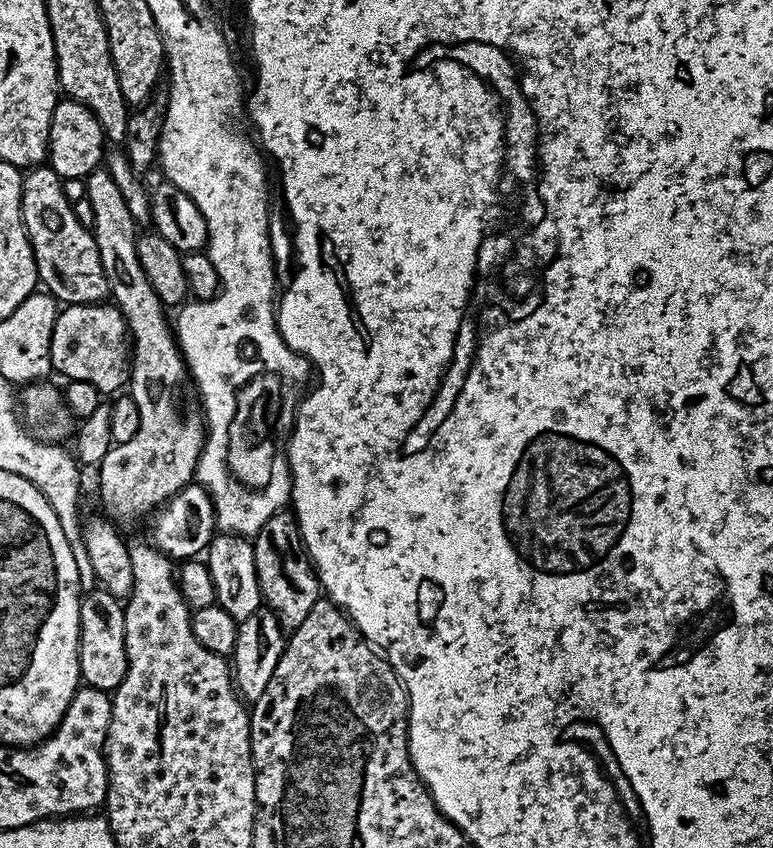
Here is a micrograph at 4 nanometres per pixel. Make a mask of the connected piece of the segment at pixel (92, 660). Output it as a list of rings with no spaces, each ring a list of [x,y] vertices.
[[[89,591],[80,602],[80,679],[87,687],[112,694],[127,673],[124,604],[108,591]]]

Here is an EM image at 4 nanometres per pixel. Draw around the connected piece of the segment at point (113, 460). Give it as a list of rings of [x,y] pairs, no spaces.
[[[101,166],[95,168],[92,173],[84,180],[84,190],[86,193],[87,202],[90,204],[93,210],[93,224],[91,226],[92,235],[96,237],[96,245],[100,251],[100,257],[102,258],[102,268],[108,279],[108,287],[110,289],[111,299],[117,308],[120,309],[121,314],[127,321],[127,331],[130,333],[130,395],[140,407],[140,425],[138,426],[138,434],[134,434],[134,438],[130,438],[130,442],[122,442],[121,444],[113,444],[109,452],[100,461],[98,465],[98,471],[100,471],[100,496],[104,499],[106,507],[110,508],[116,516],[140,516],[143,512],[155,513],[161,506],[167,504],[168,500],[172,496],[178,495],[183,488],[189,487],[193,483],[196,474],[196,463],[200,460],[200,451],[204,448],[204,438],[206,435],[206,421],[199,411],[196,412],[184,412],[180,413],[180,408],[176,405],[176,400],[172,397],[172,387],[179,382],[183,376],[186,376],[186,363],[184,360],[184,354],[180,349],[176,333],[173,325],[170,323],[170,316],[167,316],[166,306],[158,298],[158,294],[154,290],[154,286],[150,286],[150,278],[146,276],[146,270],[142,270],[142,262],[138,262],[138,250],[136,249],[136,241],[138,239],[138,227],[134,218],[130,214],[130,207],[127,205],[127,199],[123,197],[123,194],[118,190],[118,185],[108,173],[106,167]]]

